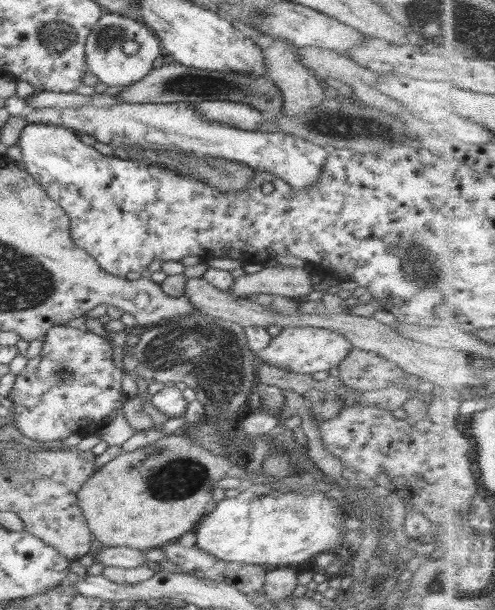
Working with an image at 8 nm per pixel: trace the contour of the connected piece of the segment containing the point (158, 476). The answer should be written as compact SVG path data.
M179 432L173 435L164 435L163 438L160 438L157 442L154 442L149 446L144 446L138 450L122 452L119 456L116 456L114 459L98 468L97 471L86 480L77 493L77 498L84 517L86 518L86 523L88 523L88 529L90 529L94 540L98 540L101 545L129 546L130 548L137 548L138 550L143 551L146 548L161 547L169 541L180 538L182 534L193 531L199 521L204 518L206 505L213 500L213 490L217 487L216 482L222 480L222 478L228 478L228 476L242 478L242 482L244 483L243 478L246 478L246 472L244 472L244 467L236 465L228 459L210 454L210 452L202 449L200 446L193 444L183 433Z

